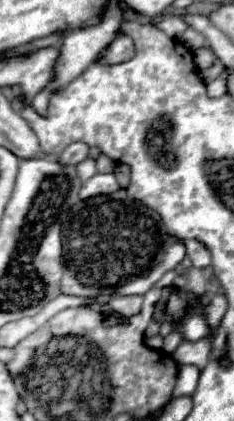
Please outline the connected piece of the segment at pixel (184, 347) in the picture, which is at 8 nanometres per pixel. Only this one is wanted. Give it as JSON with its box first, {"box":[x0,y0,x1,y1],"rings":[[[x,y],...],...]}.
{"box":[173,337,213,369],"rings":[[[213,337],[203,339],[203,341],[197,341],[197,343],[183,341],[183,343],[177,347],[177,351],[173,353],[175,361],[177,361],[179,365],[191,363],[191,365],[197,365],[199,369],[203,369],[203,367],[207,365],[207,361],[209,361],[209,353],[211,353],[211,345],[209,345],[209,343],[211,343],[211,339],[213,339]]]}

